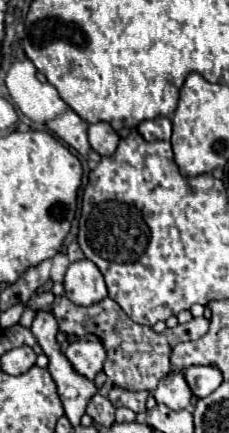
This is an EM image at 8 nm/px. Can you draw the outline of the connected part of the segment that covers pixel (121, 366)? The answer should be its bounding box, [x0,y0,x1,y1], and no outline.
[52,295,210,391]

